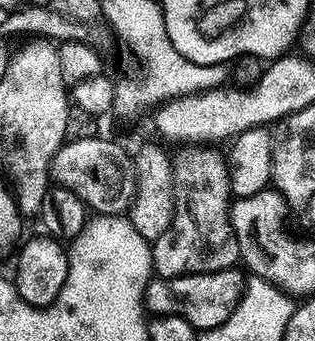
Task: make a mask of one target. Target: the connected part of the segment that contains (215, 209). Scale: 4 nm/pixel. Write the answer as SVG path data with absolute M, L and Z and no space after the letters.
M187 144L183 148L179 155L174 155L171 168L171 175L175 177L175 219L171 222L170 231L156 238L151 247L154 273L163 280L183 278L187 274L212 274L218 270L230 270L240 261L239 245L231 230L233 195L226 157L222 153L219 155L215 151L218 149L207 144Z

